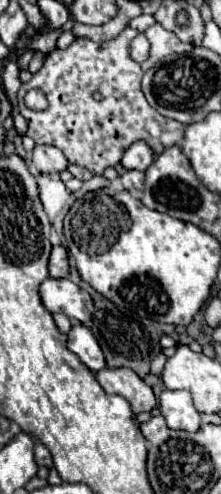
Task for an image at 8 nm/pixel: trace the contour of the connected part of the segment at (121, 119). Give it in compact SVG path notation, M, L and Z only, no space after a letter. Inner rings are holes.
M153 24L145 30L147 40L151 42L151 56L147 62L137 64L129 58L129 44L137 36L137 30L125 28L123 34L109 42L91 42L91 40L73 40L65 50L55 48L45 56L43 66L33 74L33 78L21 86L17 94L17 104L21 116L27 120L27 136L37 144L47 144L59 148L71 164L83 166L101 174L107 166L117 166L123 152L137 140L143 140L153 150L153 156L159 156L165 148L171 148L183 138L183 124L171 118L163 118L153 110L143 92L141 78L143 74L167 54L187 54L191 44L181 42L163 26ZM39 88L49 102L49 108L43 112L29 110L23 104L27 90ZM93 92L101 92L101 100L93 100Z

